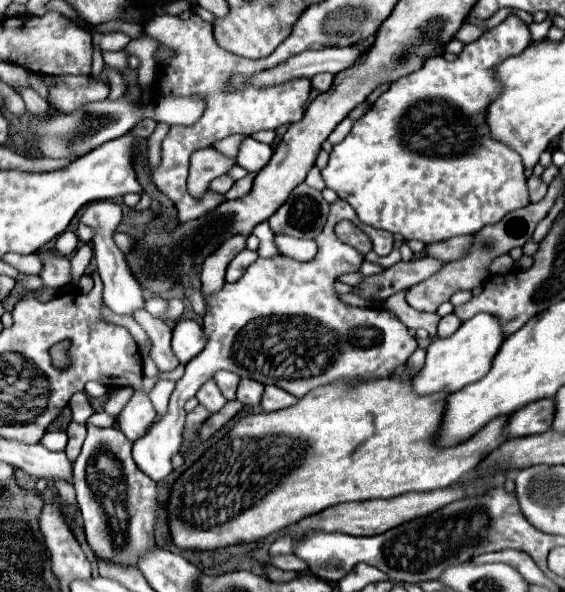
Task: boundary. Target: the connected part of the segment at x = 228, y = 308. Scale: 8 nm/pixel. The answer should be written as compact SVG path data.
M337 200L331 204L331 212L329 212L323 232L315 238L319 252L311 262L297 262L289 256L257 258L247 268L247 272L241 276L241 280L237 280L233 284L225 282L223 288L219 292L215 292L215 296L205 298L203 328L207 334L207 346L203 348L203 352L199 356L195 356L185 366L185 374L177 382L177 386L171 394L169 414L165 418L161 418L159 422L155 422L147 430L147 434L143 438L135 440L135 444L133 444L133 460L151 480L161 482L171 474L171 470L173 470L171 458L181 448L181 434L183 434L183 424L185 424L183 404L189 398L193 398L197 394L197 390L207 380L211 380L211 376L219 370L229 370L241 378L259 380L261 384L275 384L275 386L287 390L289 394L303 398L307 392L315 390L317 386L325 386L325 384L331 384L341 378L357 378L357 376L359 378L385 378L395 368L403 366L409 360L409 356L415 352L417 340L409 334L407 326L397 316L393 316L387 310L347 306L337 298L337 294L333 290L333 282L337 280L337 276L347 274L347 272L357 272L363 262L363 254L359 254L355 248L343 244L335 236L333 228L341 220L351 220L355 226L359 226L373 240L373 250L379 256L387 256L393 250L391 232L369 228L367 224L363 224L357 218L355 210L345 200Z

